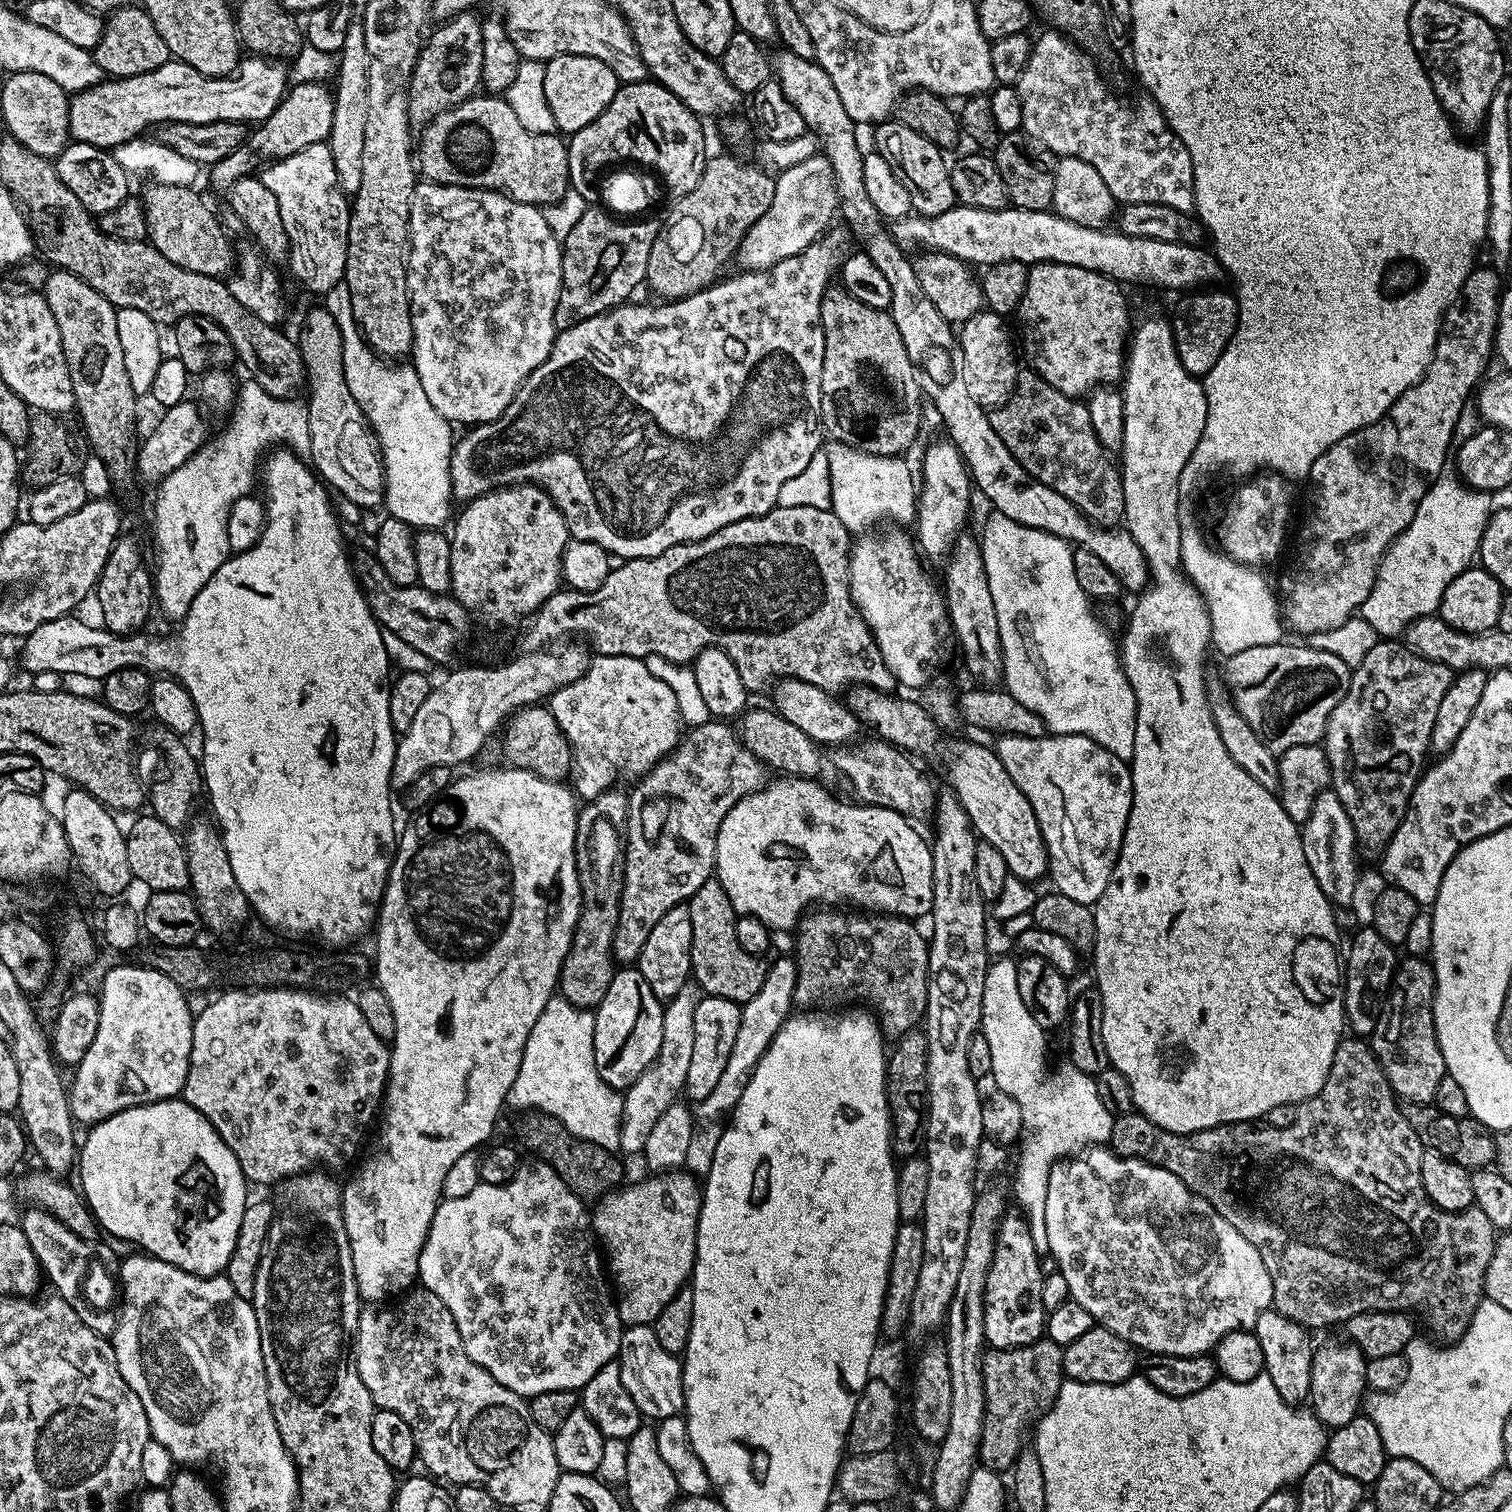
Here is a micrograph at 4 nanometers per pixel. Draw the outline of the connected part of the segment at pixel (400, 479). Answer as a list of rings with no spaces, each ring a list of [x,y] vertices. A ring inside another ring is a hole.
[[[344,283],[335,284],[329,292],[323,293],[322,306],[334,316],[341,331],[346,386],[375,433],[383,457],[382,504],[388,507],[387,515],[406,522],[413,530],[443,529],[443,524],[447,525],[453,515],[454,505],[450,478],[453,425],[430,406],[430,398],[426,398],[426,390],[422,390],[422,382],[411,363],[389,362],[377,356],[364,341],[350,306],[350,290]]]

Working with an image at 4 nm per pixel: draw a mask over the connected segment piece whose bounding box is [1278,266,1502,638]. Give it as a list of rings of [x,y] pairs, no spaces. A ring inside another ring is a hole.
[[[1473,267],[1472,273],[1460,288],[1460,293],[1445,310],[1444,320],[1440,323],[1440,337],[1436,340],[1432,361],[1424,371],[1423,378],[1403,392],[1381,420],[1334,442],[1334,446],[1330,446],[1330,450],[1326,450],[1326,454],[1322,454],[1322,458],[1318,458],[1318,462],[1314,462],[1308,471],[1306,480],[1307,483],[1312,483],[1312,489],[1308,492],[1308,504],[1312,509],[1300,528],[1304,545],[1301,546],[1296,561],[1281,574],[1280,588],[1278,584],[1283,623],[1291,631],[1293,628],[1294,631],[1301,632],[1301,637],[1307,638],[1319,631],[1345,627],[1349,623],[1347,620],[1351,621],[1357,615],[1355,612],[1364,608],[1385,552],[1391,548],[1396,536],[1402,534],[1406,526],[1410,526],[1418,510],[1418,502],[1422,502],[1429,486],[1440,479],[1445,471],[1444,463],[1447,460],[1449,463],[1450,449],[1453,447],[1452,435],[1457,435],[1460,418],[1466,412],[1464,403],[1467,400],[1469,403],[1474,389],[1485,375],[1483,372],[1488,359],[1493,359],[1494,356],[1502,283],[1500,284],[1500,276],[1495,272],[1495,267],[1480,267]]]

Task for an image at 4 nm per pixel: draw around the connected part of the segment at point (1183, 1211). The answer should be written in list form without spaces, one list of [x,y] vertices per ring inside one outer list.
[[[1089,1146],[1073,1155],[1067,1163],[1056,1164],[1050,1170],[1046,1186],[1046,1242],[1050,1256],[1056,1259],[1055,1267],[1062,1278],[1066,1278],[1070,1299],[1091,1314],[1099,1327],[1118,1334],[1118,1338],[1144,1354],[1203,1356],[1211,1353],[1226,1334],[1255,1329],[1260,1315],[1272,1308],[1272,1279],[1266,1270],[1266,1262],[1262,1262],[1262,1254],[1258,1254],[1258,1250],[1250,1246],[1250,1242],[1246,1242],[1246,1238],[1242,1238],[1242,1234],[1238,1234],[1238,1230],[1210,1206],[1210,1202],[1206,1202],[1206,1198],[1195,1196],[1174,1174],[1163,1172],[1145,1160],[1119,1156],[1108,1146]]]

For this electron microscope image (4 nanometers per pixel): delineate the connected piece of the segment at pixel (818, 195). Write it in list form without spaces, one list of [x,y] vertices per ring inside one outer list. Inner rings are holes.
[[[823,154],[806,158],[806,162],[798,162],[798,166],[790,166],[779,173],[775,181],[774,202],[770,202],[770,210],[766,210],[766,214],[750,226],[734,257],[735,263],[740,263],[739,267],[745,272],[760,272],[782,262],[782,258],[802,254],[806,246],[828,231],[833,223],[832,215],[835,217],[838,212],[840,195],[836,189],[834,170]]]

